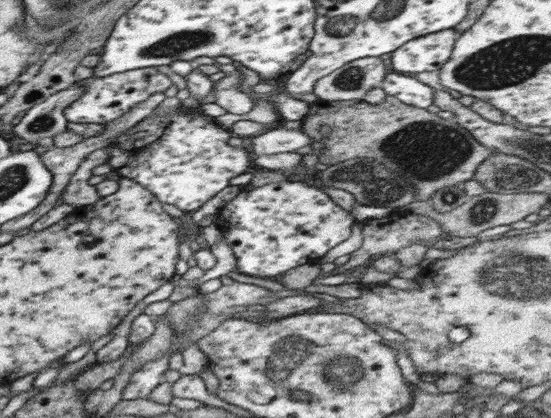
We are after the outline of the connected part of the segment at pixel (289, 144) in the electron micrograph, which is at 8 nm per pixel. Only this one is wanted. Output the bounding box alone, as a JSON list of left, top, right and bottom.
[247,124,312,156]

